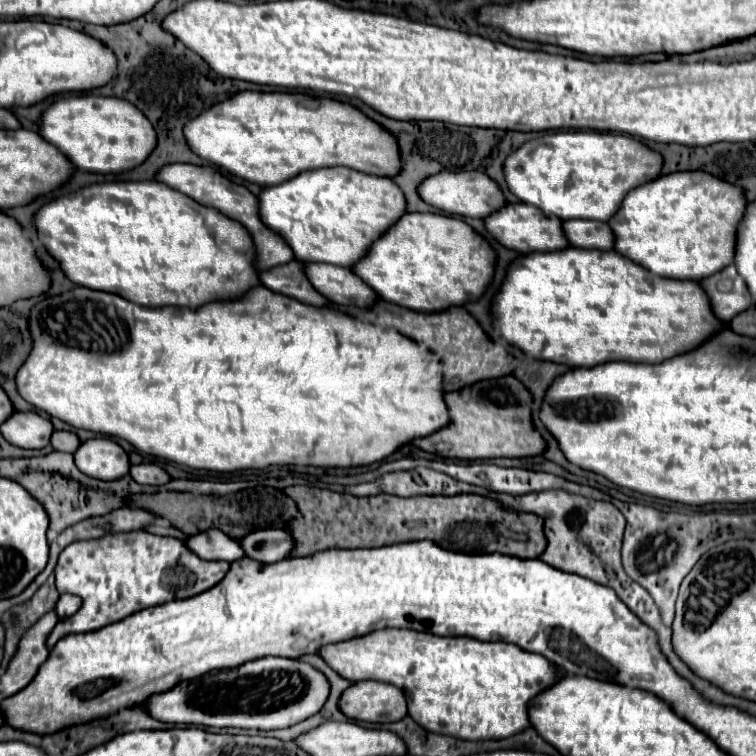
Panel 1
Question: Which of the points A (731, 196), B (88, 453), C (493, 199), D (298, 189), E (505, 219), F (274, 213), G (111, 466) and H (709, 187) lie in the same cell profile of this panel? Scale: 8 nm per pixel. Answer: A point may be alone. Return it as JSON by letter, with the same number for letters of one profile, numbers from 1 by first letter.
{"A":1,"B":2,"C":3,"D":4,"E":5,"F":4,"G":2,"H":1}

